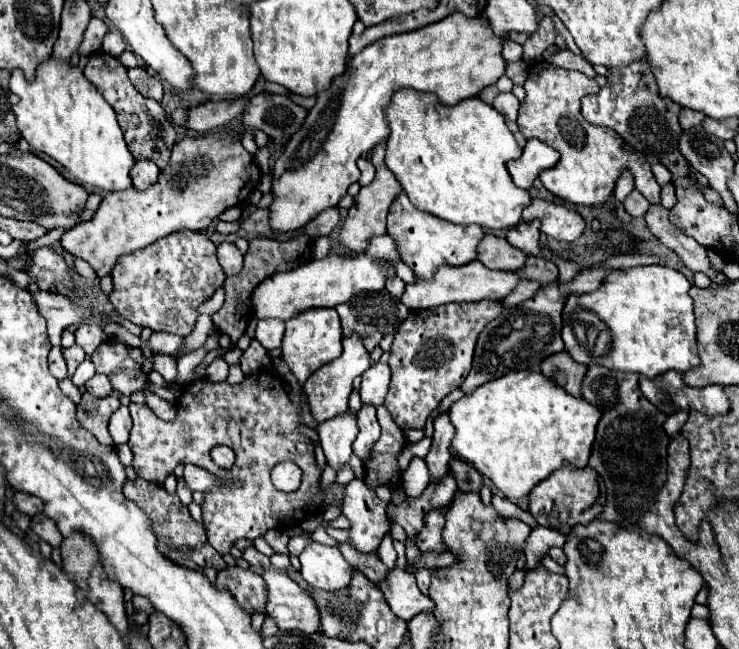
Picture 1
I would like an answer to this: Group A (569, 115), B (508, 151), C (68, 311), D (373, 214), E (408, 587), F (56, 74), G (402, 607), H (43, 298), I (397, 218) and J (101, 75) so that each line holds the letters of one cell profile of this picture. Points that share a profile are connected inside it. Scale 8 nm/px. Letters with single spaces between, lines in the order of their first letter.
A
B
C H
D
E G
F
I
J

